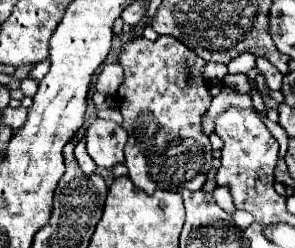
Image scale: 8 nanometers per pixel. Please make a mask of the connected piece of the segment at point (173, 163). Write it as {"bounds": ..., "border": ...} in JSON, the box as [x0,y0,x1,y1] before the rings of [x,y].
{"bounds":[117,35,213,193],"border":[[[159,35],[157,41],[139,37],[131,43],[123,43],[117,61],[125,69],[125,81],[117,91],[117,101],[119,101],[121,115],[125,119],[123,121],[125,131],[129,133],[129,141],[125,147],[125,165],[129,169],[129,179],[135,183],[135,187],[147,193],[157,189],[199,191],[205,183],[213,159],[209,137],[201,133],[201,115],[209,109],[213,101],[213,95],[203,77],[205,59],[199,59],[195,51],[179,43],[175,37]]]}

